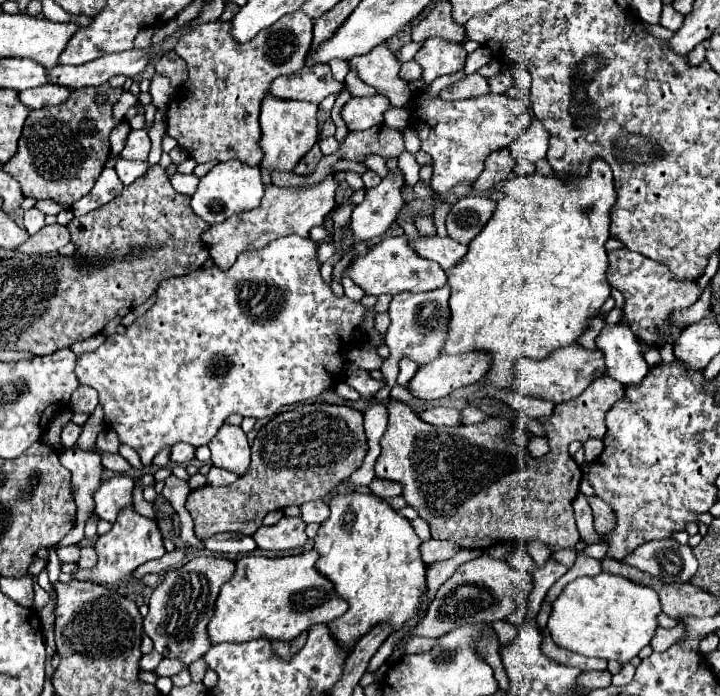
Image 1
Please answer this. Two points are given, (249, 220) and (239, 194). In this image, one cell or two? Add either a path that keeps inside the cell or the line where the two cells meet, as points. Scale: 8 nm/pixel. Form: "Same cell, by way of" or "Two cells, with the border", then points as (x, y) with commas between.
Two cells, with the border (211, 226), (216, 223), (223, 223), (232, 215), (257, 209), (265, 195), (265, 186)

